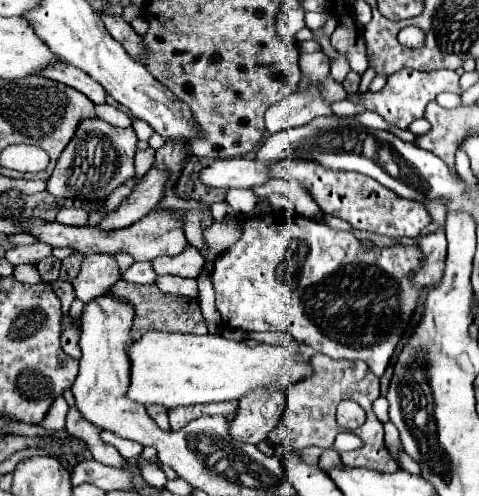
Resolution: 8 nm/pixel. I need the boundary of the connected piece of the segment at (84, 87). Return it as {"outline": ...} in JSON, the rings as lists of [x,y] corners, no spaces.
{"outline":[[[55,63],[55,65],[47,67],[43,75],[49,77],[49,79],[53,79],[53,81],[59,81],[63,85],[69,85],[69,87],[81,91],[95,105],[105,103],[105,97],[107,97],[105,89],[97,81],[93,81],[85,71],[69,65],[69,63]]]}

